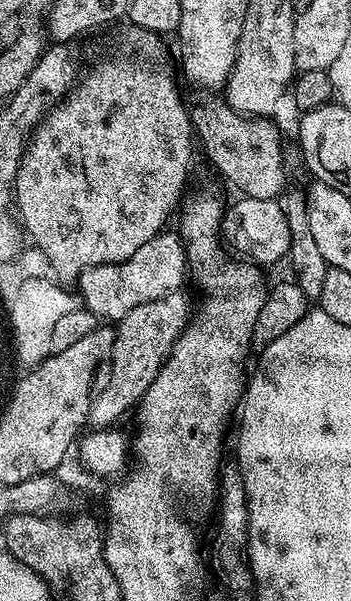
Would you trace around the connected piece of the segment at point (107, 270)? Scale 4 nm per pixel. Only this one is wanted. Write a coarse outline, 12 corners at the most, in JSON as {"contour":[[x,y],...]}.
{"contour":[[178,232],[80,273],[82,308],[118,323],[182,290]]}

